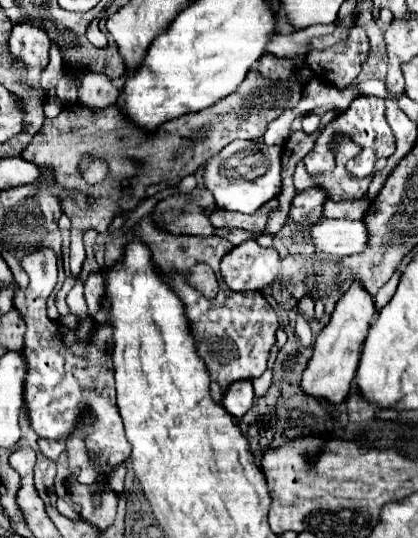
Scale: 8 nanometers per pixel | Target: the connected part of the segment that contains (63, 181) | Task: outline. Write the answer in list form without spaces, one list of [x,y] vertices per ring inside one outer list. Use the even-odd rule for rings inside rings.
[[[250,69],[242,85],[214,103],[196,113],[188,113],[180,119],[172,119],[160,127],[154,137],[138,131],[132,123],[126,121],[118,107],[108,109],[86,109],[80,105],[68,105],[64,111],[54,117],[46,119],[42,129],[32,137],[28,147],[22,151],[22,159],[34,163],[40,169],[52,171],[56,181],[62,187],[72,187],[72,191],[90,191],[98,193],[92,199],[96,207],[92,211],[80,211],[68,203],[68,217],[72,219],[72,245],[70,245],[70,271],[74,277],[80,275],[82,263],[86,259],[84,239],[82,233],[94,229],[98,233],[106,231],[116,215],[132,211],[138,201],[148,199],[158,189],[174,187],[182,177],[194,175],[206,161],[222,151],[230,141],[236,139],[260,139],[274,119],[282,115],[282,111],[292,109],[302,99],[302,83],[296,79],[274,83],[258,73],[258,69]],[[82,157],[102,159],[108,163],[108,175],[102,183],[90,185],[82,179],[80,161]],[[124,181],[130,181],[124,187]]]

